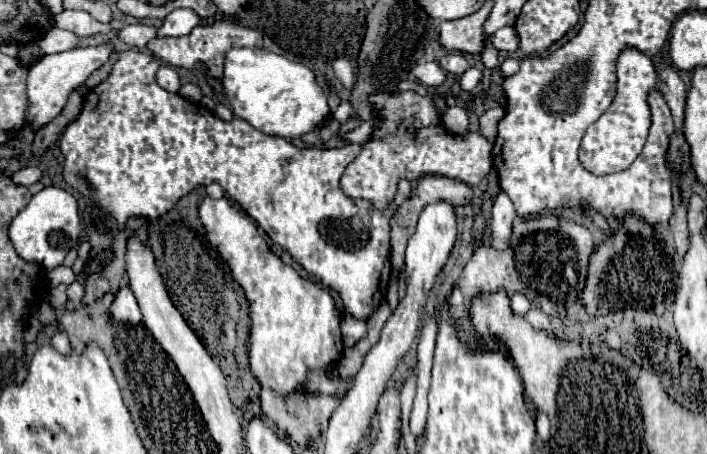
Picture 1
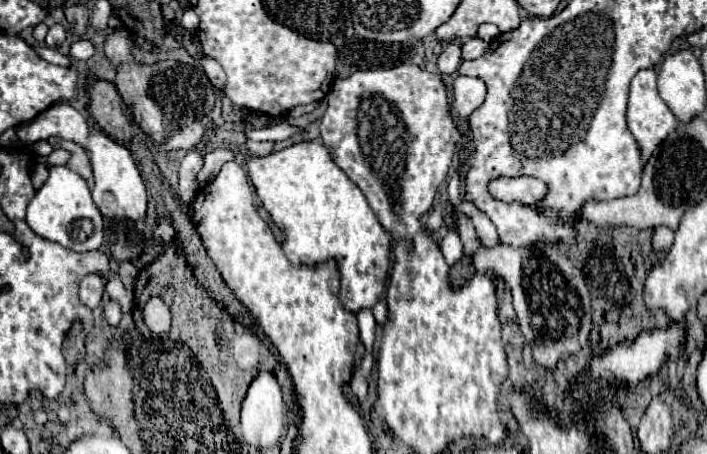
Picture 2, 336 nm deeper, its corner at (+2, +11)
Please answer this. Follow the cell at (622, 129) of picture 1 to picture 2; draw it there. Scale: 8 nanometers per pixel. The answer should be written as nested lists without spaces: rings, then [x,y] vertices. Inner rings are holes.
[[[641,69],[633,81],[631,81],[631,89],[629,89],[629,107],[627,107],[627,125],[631,129],[631,133],[635,135],[641,153],[645,159],[649,159],[649,155],[653,153],[653,149],[675,129],[677,125],[677,117],[673,115],[673,111],[667,107],[667,103],[661,99],[659,91],[657,91],[657,73],[653,69]]]

